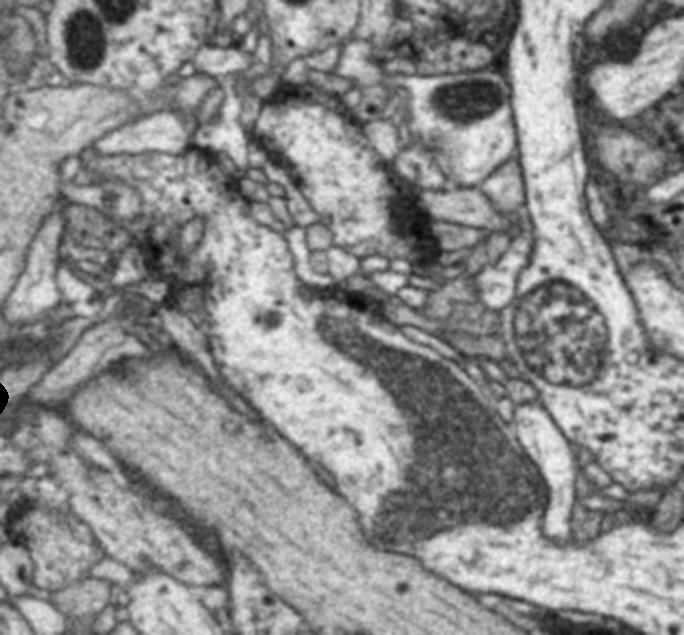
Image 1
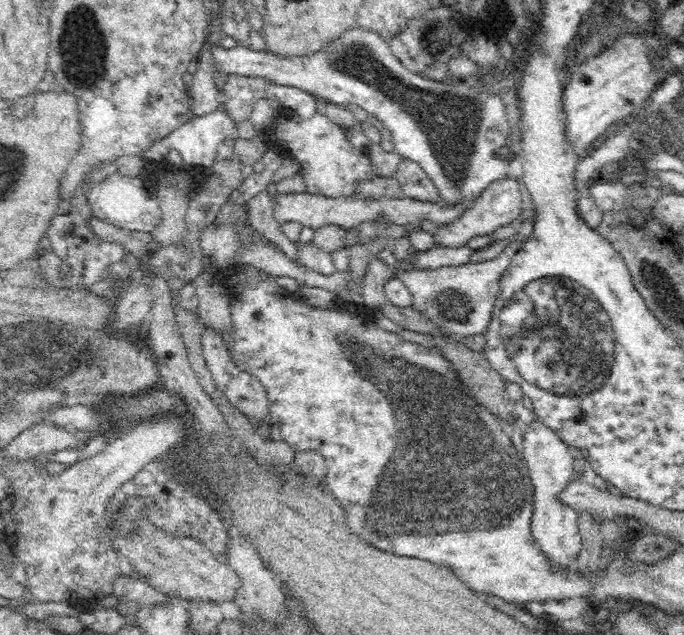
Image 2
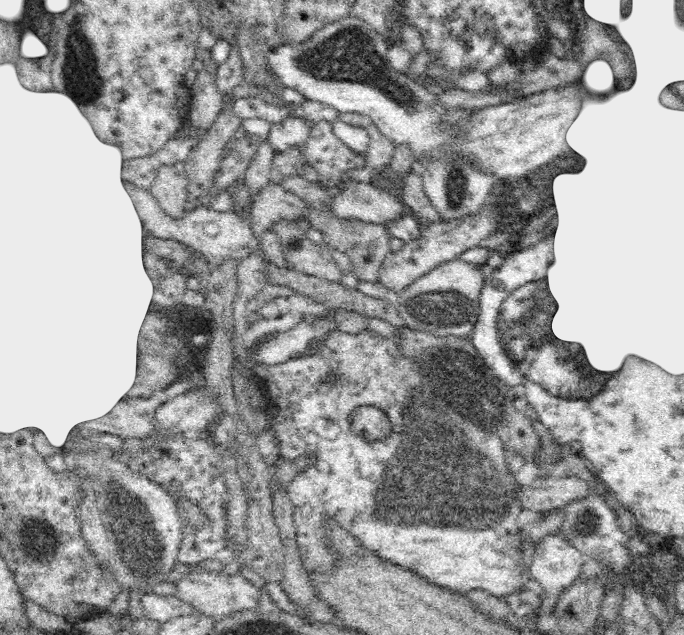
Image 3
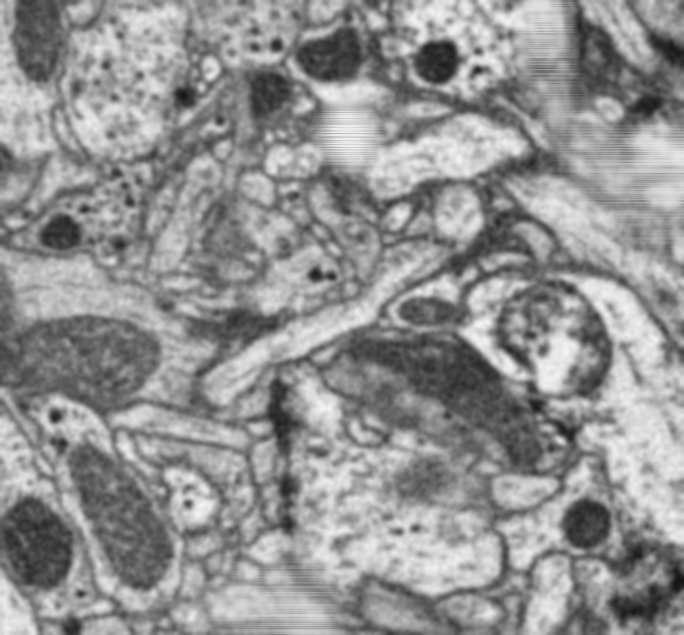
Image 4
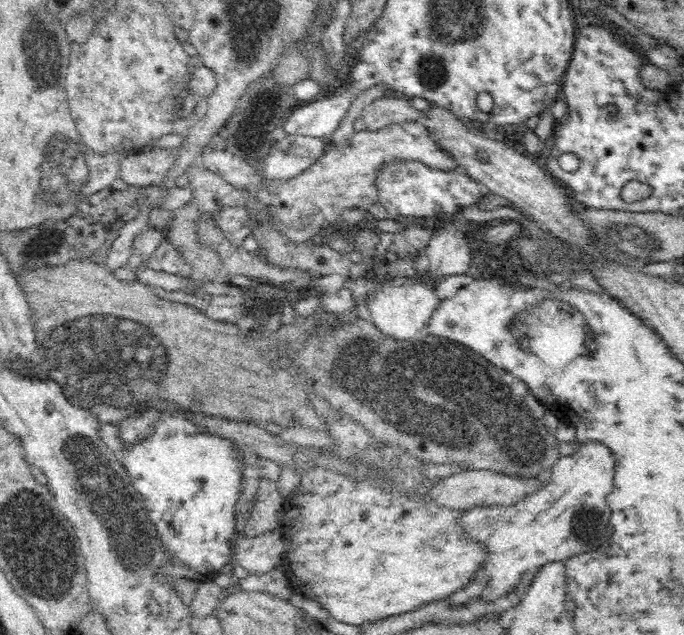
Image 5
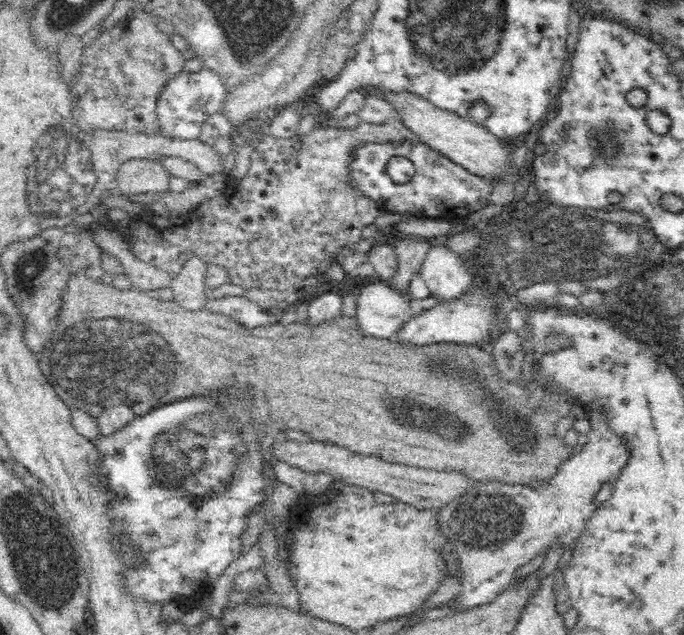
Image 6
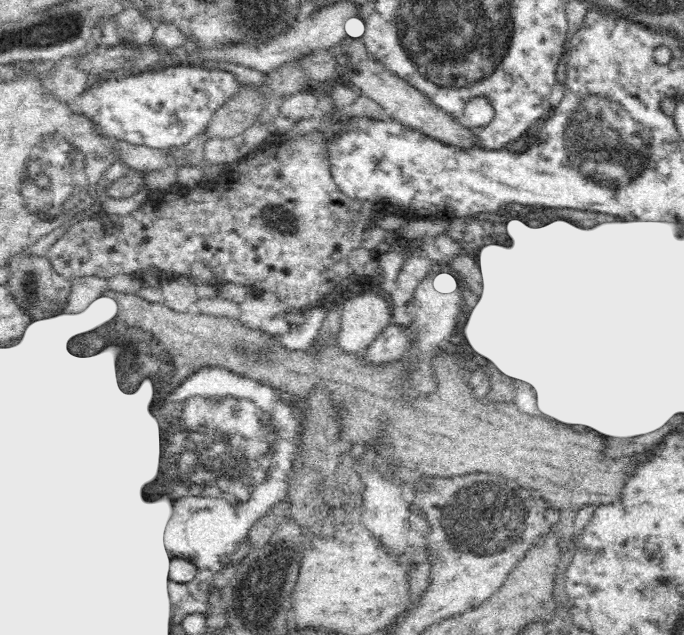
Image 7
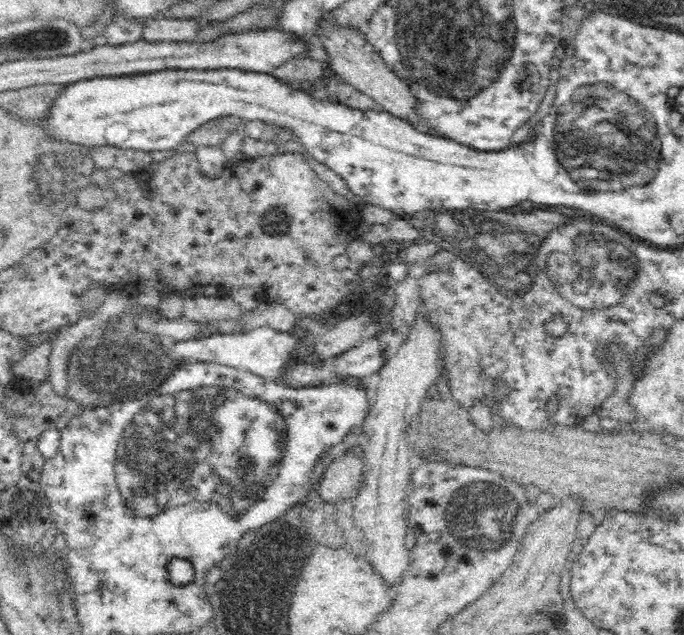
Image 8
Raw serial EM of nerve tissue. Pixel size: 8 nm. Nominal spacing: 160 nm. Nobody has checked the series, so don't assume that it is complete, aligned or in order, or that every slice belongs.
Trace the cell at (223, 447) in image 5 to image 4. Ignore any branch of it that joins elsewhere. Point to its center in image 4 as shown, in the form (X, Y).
(193, 504)

